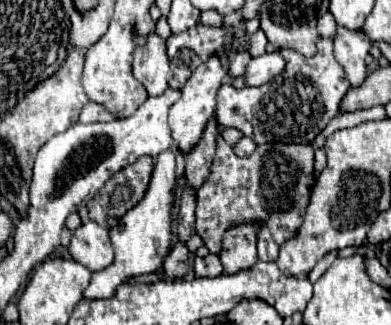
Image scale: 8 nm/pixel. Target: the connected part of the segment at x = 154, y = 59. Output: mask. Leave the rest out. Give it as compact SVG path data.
M156 33L148 37L138 37L134 77L146 87L148 95L152 97L162 95L168 89L172 71L166 57L166 41L160 39Z

